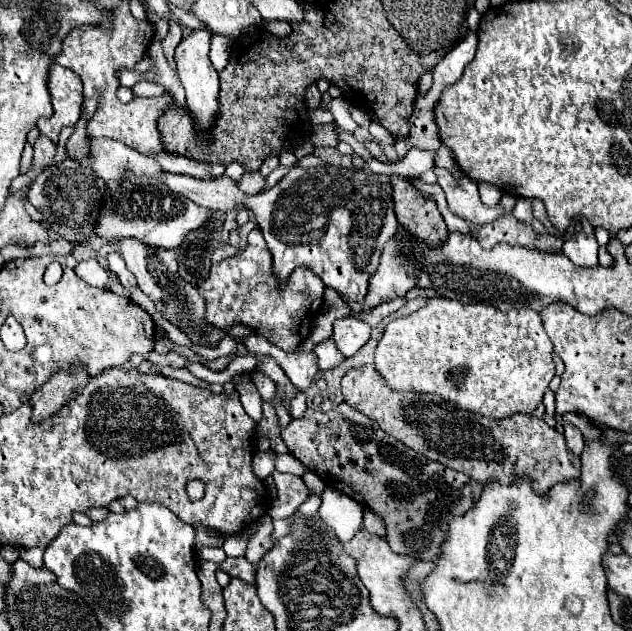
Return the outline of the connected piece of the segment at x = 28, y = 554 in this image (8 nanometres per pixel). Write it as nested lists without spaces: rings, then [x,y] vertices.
[[[34,548],[34,550],[26,550],[24,554],[22,554],[22,558],[28,562],[28,564],[32,564],[32,566],[44,566],[44,562],[42,562],[42,556],[44,556],[44,550],[40,550],[40,548]]]

